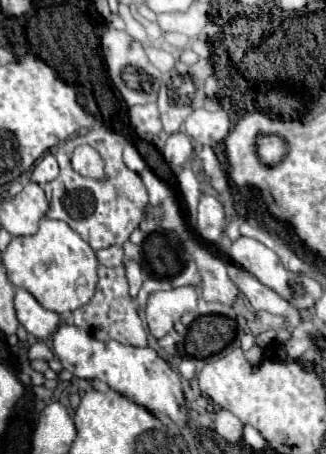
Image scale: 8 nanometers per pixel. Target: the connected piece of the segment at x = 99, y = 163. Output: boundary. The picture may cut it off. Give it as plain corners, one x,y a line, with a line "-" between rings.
79,146
73,152
73,168
89,178
103,178
103,160
91,146

